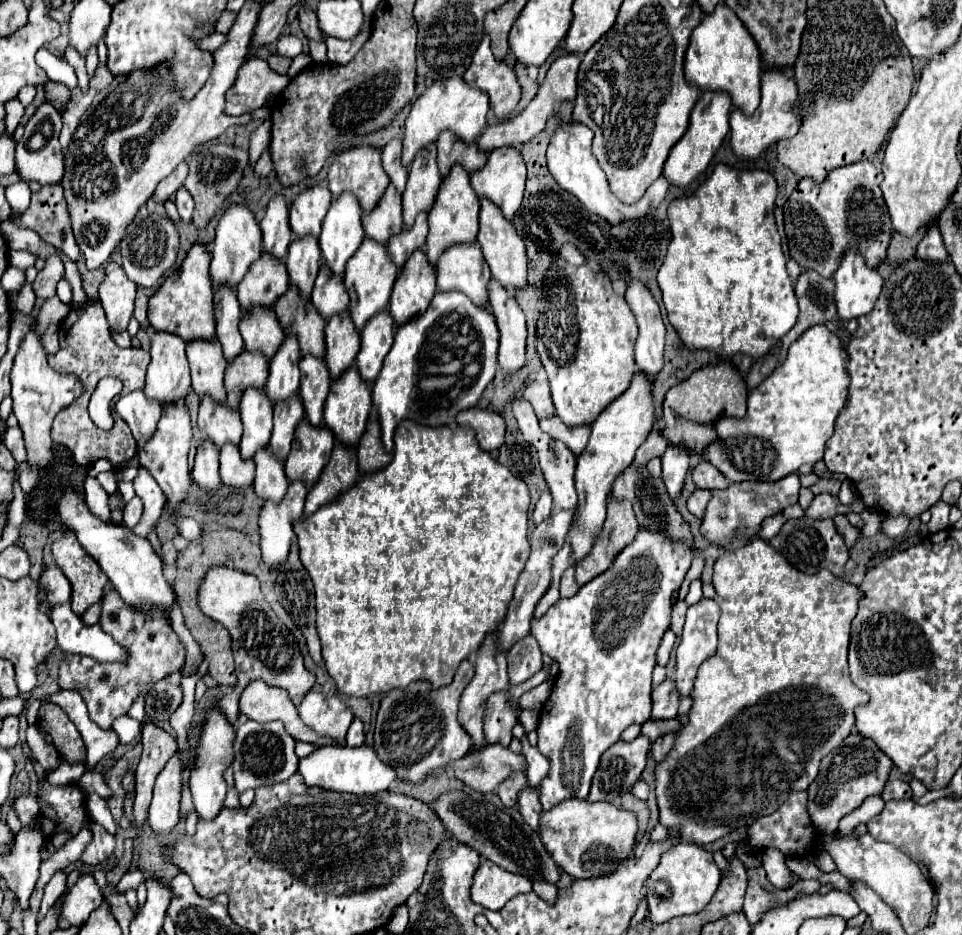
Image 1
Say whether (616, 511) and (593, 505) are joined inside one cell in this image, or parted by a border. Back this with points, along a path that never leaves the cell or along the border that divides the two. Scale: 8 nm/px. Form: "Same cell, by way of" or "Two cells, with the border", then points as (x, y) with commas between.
Two cells, with the border (574, 568), (577, 567), (577, 564), (584, 557), (588, 556), (595, 540), (600, 536), (607, 517), (607, 502), (611, 496)

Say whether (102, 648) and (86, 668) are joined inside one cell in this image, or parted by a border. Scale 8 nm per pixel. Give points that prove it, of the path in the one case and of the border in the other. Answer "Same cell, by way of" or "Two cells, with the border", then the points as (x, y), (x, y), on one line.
Two cells, with the border (66, 653), (86, 656), (98, 663), (127, 665), (130, 660), (127, 650), (110, 634), (107, 634), (101, 624), (98, 623)

